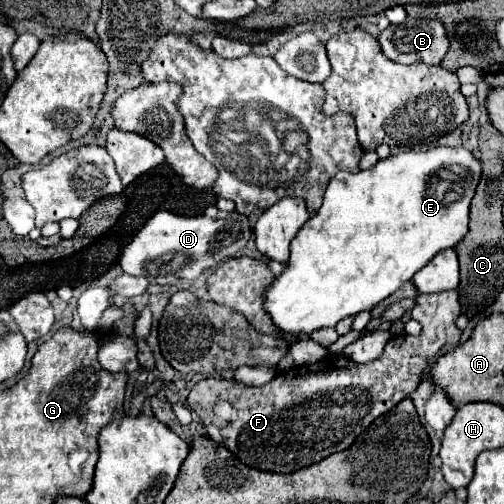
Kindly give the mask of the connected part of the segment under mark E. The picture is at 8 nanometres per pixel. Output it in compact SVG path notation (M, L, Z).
M430 148L424 152L416 152L416 150L408 150L396 156L390 156L386 160L378 160L378 164L374 168L362 170L362 172L338 172L330 184L326 186L324 192L324 202L320 206L320 210L298 230L296 238L290 244L290 260L284 266L282 274L274 278L274 282L264 290L264 310L268 312L268 316L272 318L272 324L280 330L280 332L290 332L290 334L312 334L314 330L326 328L326 326L336 326L342 318L346 316L356 316L358 312L364 310L372 310L376 304L380 304L384 298L388 298L392 292L396 292L404 282L412 280L412 276L426 266L434 254L438 254L444 248L452 248L454 244L458 244L466 232L468 232L468 208L470 208L470 200L476 192L478 180L480 180L480 160L474 158L474 154L466 148Z

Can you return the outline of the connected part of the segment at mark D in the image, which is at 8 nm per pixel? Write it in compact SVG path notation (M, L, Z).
M156 212L130 240L130 244L124 248L122 258L120 258L120 266L126 274L132 276L146 276L150 280L150 284L176 284L176 278L186 278L186 280L196 280L202 272L218 268L224 260L236 256L246 242L250 240L252 228L248 222L248 216L240 214L240 212L230 212L226 218L208 218L208 216L196 216L196 218L188 218L188 216L176 216L172 212Z

